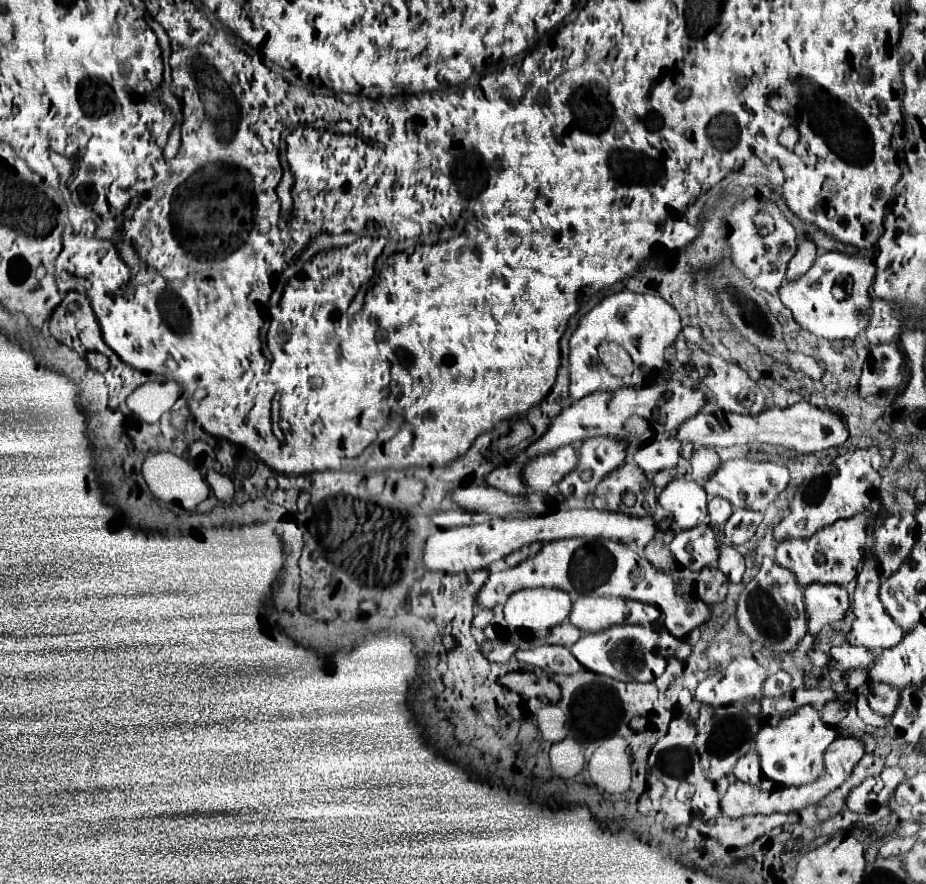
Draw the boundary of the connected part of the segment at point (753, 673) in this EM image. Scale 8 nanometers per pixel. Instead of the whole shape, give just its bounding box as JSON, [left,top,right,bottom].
[695,656,769,706]

